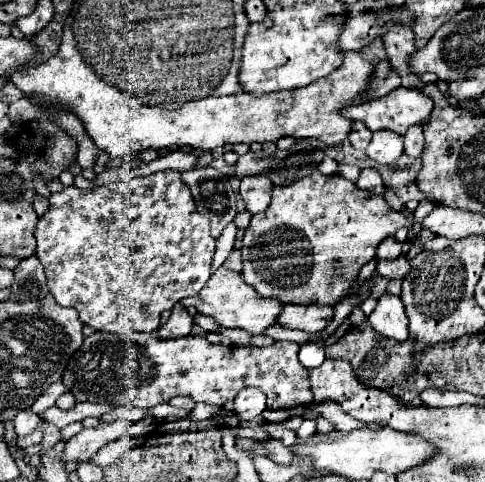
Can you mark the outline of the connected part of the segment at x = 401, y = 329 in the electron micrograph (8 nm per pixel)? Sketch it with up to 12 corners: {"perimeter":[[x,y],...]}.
{"perimeter":[[384,293],[368,317],[372,327],[396,341],[408,339],[400,297]]}

